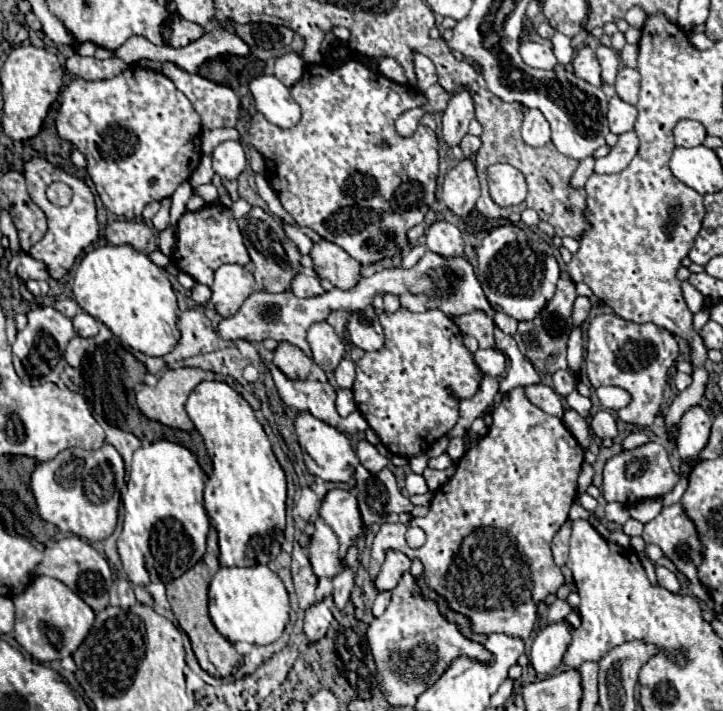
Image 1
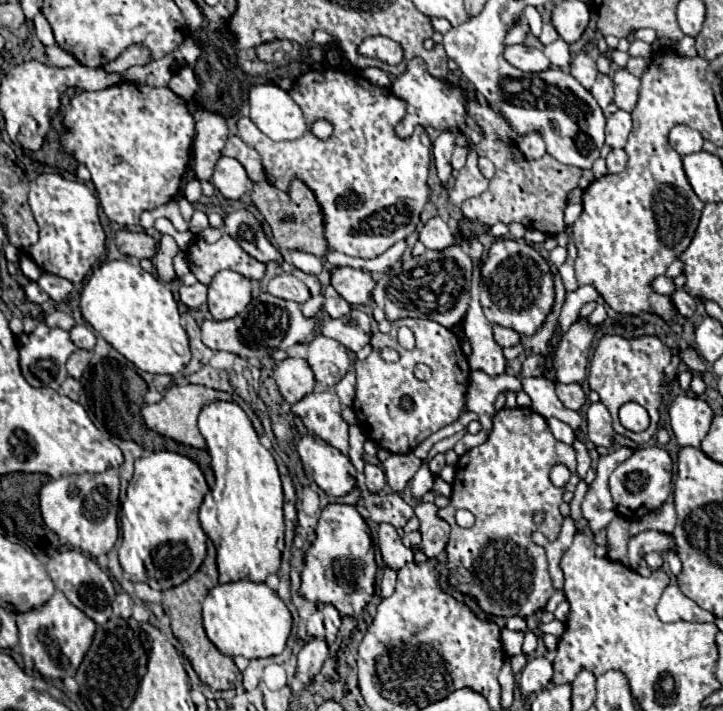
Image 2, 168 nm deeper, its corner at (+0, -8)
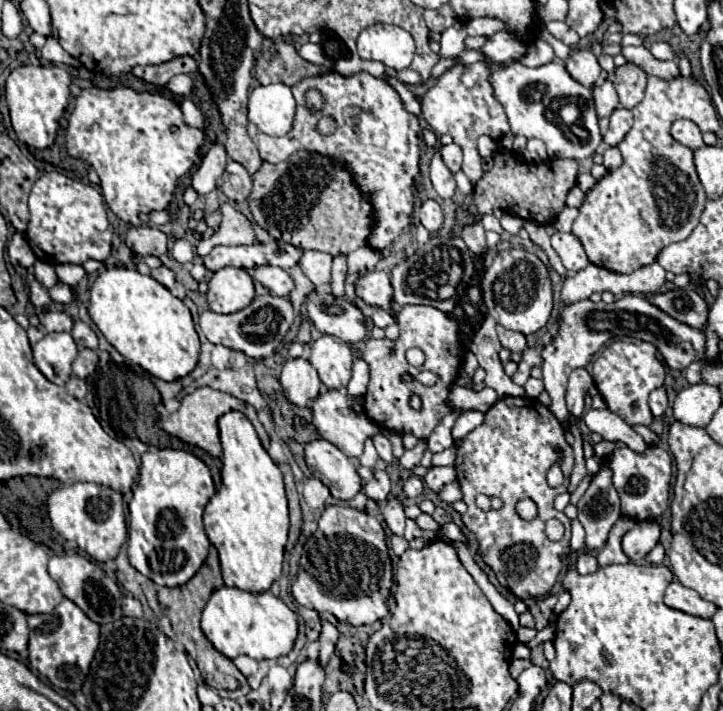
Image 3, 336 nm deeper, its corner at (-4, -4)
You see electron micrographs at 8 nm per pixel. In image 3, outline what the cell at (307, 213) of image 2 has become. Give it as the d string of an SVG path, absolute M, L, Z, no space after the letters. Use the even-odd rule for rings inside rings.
M297 152L277 166L265 162L253 174L249 210L253 220L281 244L319 250L331 256L349 254L365 246L371 228L371 206L353 186L349 172L331 158L309 152Z

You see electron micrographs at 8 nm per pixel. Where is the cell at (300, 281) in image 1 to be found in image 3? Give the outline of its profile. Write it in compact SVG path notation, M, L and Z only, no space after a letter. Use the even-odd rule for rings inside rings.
M257 266L253 270L249 270L253 280L261 282L271 294L277 296L289 296L289 292L295 288L293 278L281 270L281 268L273 268L273 266Z

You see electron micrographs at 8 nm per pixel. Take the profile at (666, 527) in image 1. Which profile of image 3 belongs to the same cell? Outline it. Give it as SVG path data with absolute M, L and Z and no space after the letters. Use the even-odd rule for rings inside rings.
M655 520L637 522L635 528L623 536L621 546L625 554L637 564L649 554L649 550L655 548L655 544L659 542L659 536L661 536L661 526Z

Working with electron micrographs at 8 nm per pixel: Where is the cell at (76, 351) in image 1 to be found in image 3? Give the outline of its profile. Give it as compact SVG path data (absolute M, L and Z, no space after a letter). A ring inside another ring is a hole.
M83 348L73 362L73 374L79 378L87 378L89 374L95 372L95 368L97 368L97 352Z

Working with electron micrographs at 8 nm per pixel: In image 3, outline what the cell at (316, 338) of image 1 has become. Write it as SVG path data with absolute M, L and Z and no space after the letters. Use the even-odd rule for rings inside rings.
M323 334L313 342L309 362L327 388L345 388L349 384L353 352L343 340Z

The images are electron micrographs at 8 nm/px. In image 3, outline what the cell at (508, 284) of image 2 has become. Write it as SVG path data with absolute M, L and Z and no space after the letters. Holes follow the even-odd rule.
M509 248L497 252L491 264L485 270L483 282L483 300L487 312L505 328L521 334L537 334L547 326L553 312L553 288L547 266L525 248Z

